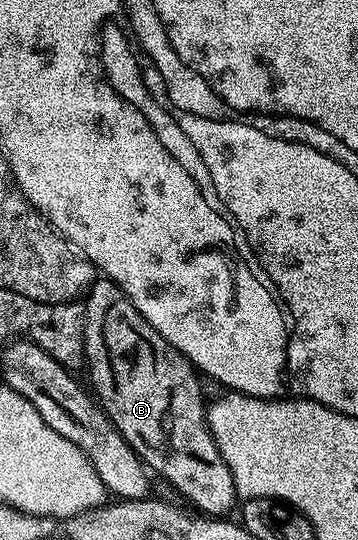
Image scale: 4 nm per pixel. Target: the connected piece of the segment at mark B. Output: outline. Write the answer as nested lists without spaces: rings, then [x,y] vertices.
[[[94,280],[84,300],[90,304],[88,337],[105,347],[113,375],[113,384],[101,384],[95,391],[110,422],[137,452],[146,469],[153,474],[158,472],[183,499],[194,504],[198,513],[221,518],[232,508],[234,511],[239,500],[237,487],[209,429],[207,403],[200,393],[201,376],[197,369],[135,310],[114,280]]]

